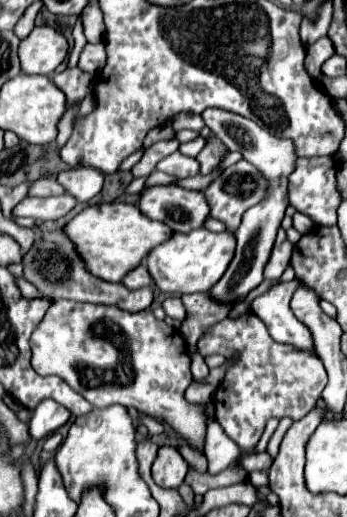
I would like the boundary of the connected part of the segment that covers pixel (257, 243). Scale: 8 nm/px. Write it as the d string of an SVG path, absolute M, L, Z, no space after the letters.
M206 109L206 113L202 117L204 117L204 123L212 129L212 133L216 137L220 137L220 141L224 141L228 151L238 151L248 163L252 163L262 173L262 177L268 183L264 199L244 213L242 223L234 233L236 253L234 253L232 263L228 265L224 277L216 283L216 287L210 289L210 295L214 299L228 303L228 301L248 295L264 279L262 271L270 257L270 251L272 251L272 245L276 239L276 231L280 227L284 211L288 207L288 177L294 171L294 163L298 157L296 157L292 139L280 139L280 137L272 135L268 129L256 125L254 121L250 121L246 117L240 117L236 113L228 113L228 111L220 111L220 109Z

